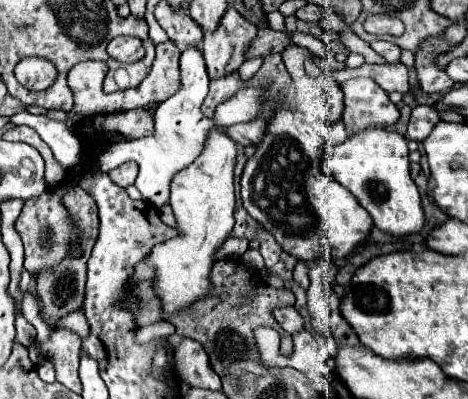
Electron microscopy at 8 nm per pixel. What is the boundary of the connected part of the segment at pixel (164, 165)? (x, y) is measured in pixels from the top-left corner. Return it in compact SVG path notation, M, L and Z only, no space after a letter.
M188 47L180 57L180 73L182 73L182 89L160 103L154 113L154 135L142 137L138 141L122 141L122 143L100 143L96 151L92 151L92 159L96 169L108 173L126 161L136 161L140 165L140 173L136 177L136 187L142 193L142 199L156 209L168 203L170 197L170 181L172 175L186 165L190 165L204 147L206 131L210 131L212 121L200 113L200 103L208 93L208 75L202 59L202 51L198 47Z

